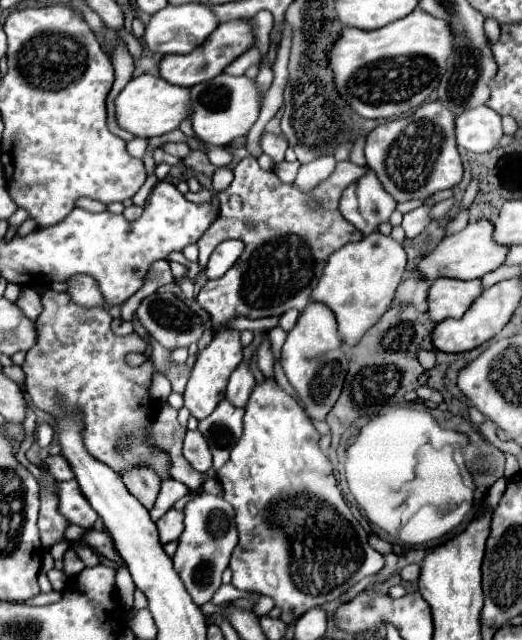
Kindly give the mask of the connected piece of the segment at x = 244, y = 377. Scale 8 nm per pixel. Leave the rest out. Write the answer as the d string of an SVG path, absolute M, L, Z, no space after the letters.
M246 361L246 363L240 363L240 367L232 373L232 377L230 377L230 381L228 381L226 399L228 399L234 407L244 407L254 385L256 385L256 381L254 381L254 375L252 375L250 369L248 369L248 361Z

